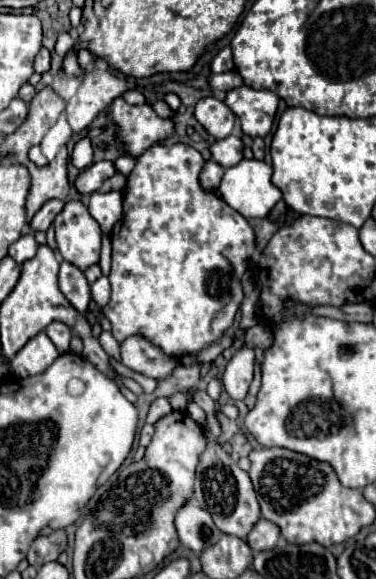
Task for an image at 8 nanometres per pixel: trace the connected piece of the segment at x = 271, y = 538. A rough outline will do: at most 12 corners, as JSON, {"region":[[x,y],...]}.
{"region":[[259,519],[247,543],[255,553],[273,549],[281,531]]}

